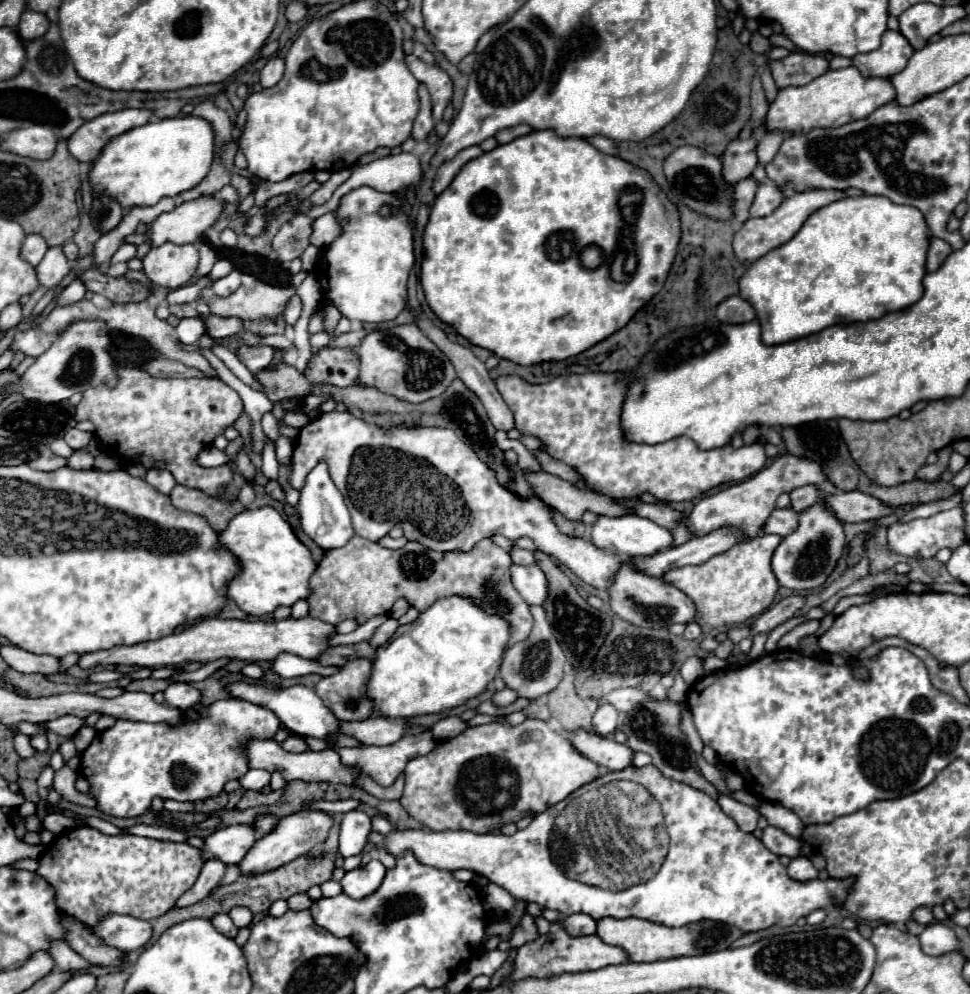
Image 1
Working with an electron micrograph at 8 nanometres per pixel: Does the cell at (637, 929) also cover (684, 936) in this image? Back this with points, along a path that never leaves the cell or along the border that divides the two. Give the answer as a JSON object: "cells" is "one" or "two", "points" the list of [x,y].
{"cells":"one","points":[[661,941]]}

